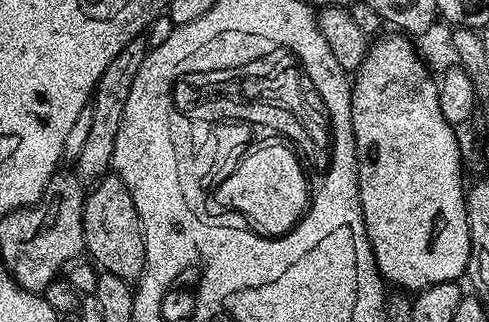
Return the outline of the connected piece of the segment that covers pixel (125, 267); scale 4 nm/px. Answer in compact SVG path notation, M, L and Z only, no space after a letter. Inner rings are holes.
M105 175L87 190L84 198L84 247L105 273L118 275L129 283L139 282L146 263L146 247L138 211L126 183L118 176Z

